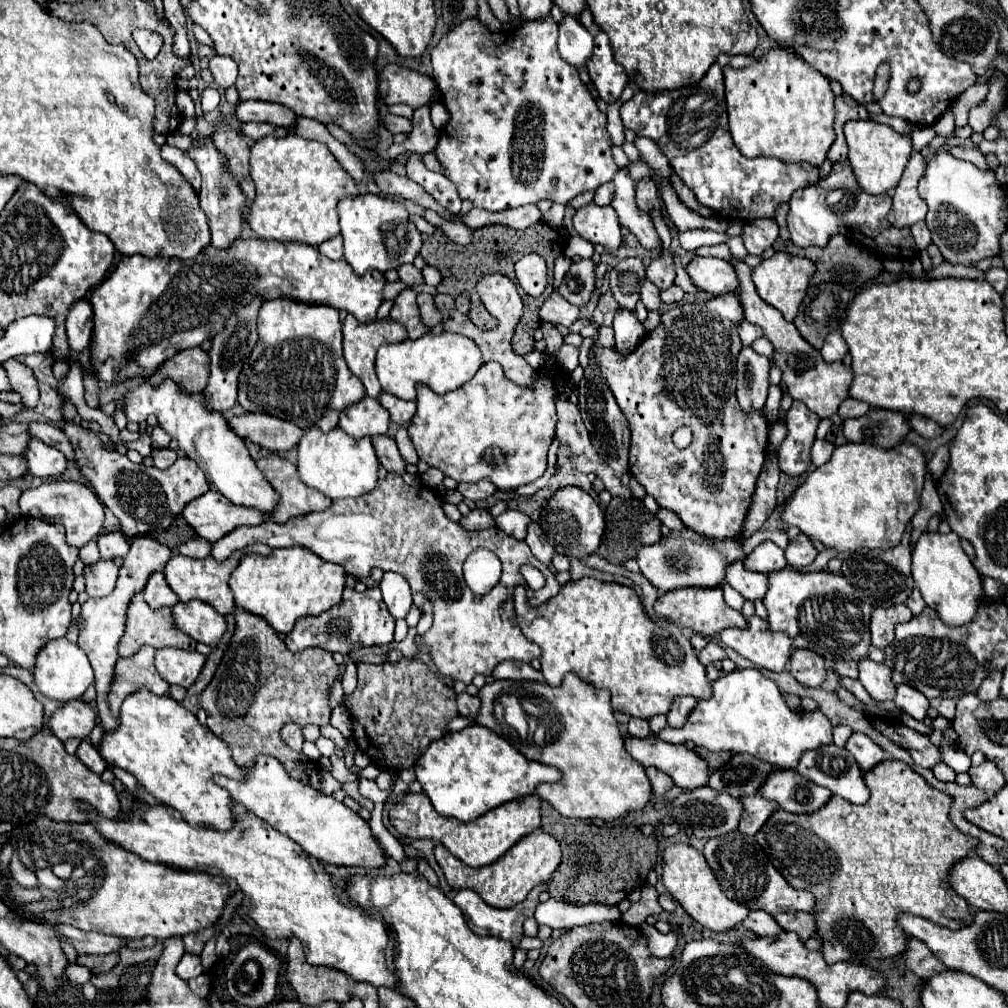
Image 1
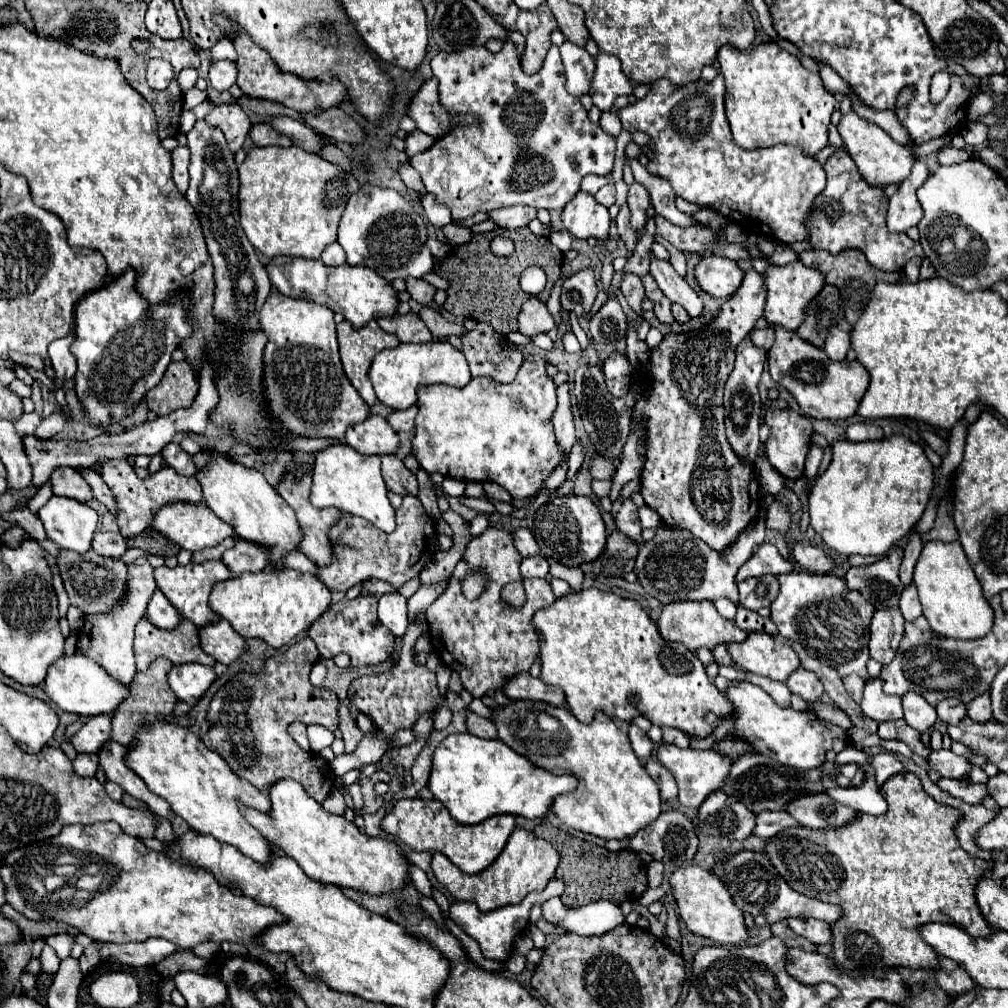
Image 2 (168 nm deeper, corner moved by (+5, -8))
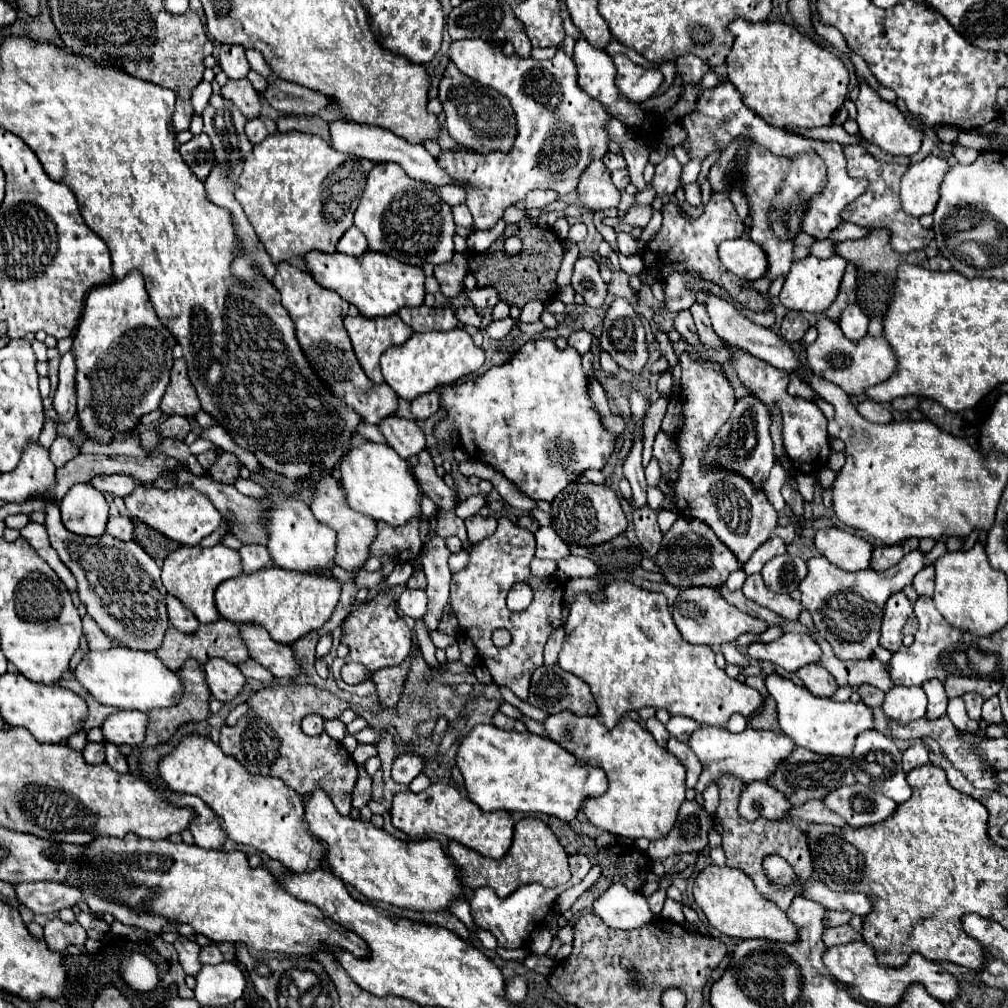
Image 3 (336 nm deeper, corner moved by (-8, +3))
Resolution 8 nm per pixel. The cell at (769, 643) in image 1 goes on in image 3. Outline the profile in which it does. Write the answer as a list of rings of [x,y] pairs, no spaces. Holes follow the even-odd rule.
[[[785,633],[773,643],[751,643],[749,657],[755,661],[773,661],[787,671],[797,671],[803,665],[819,663],[821,649],[807,635]]]

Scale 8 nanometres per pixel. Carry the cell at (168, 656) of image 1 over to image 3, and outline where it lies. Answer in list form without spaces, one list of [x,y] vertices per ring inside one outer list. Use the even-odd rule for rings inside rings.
[[[209,659],[203,665],[203,671],[211,695],[219,701],[231,701],[245,685],[241,671],[223,659]]]

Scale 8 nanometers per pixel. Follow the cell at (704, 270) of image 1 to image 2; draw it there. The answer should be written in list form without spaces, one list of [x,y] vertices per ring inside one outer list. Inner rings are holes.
[[[716,254],[702,256],[694,274],[700,288],[714,298],[730,298],[740,288],[744,278],[744,272],[734,260]]]

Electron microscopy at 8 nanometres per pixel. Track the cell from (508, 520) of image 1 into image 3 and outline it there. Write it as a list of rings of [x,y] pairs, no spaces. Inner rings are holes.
[[[539,527],[535,531],[535,539],[537,539],[535,555],[539,559],[559,561],[569,555],[569,547],[563,543],[563,539],[559,539],[559,535],[555,535],[555,531],[551,527]]]

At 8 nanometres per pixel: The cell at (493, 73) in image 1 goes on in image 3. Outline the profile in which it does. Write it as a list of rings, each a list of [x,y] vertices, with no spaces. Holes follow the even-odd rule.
[[[461,39],[453,41],[449,47],[449,59],[457,65],[461,73],[475,79],[477,83],[483,83],[485,87],[491,87],[499,91],[503,97],[511,101],[511,107],[515,111],[517,119],[517,137],[511,147],[511,151],[491,151],[491,153],[479,153],[473,149],[445,149],[435,159],[441,169],[447,171],[451,179],[463,187],[467,195],[467,207],[473,215],[473,225],[477,229],[491,229],[501,217],[507,207],[511,207],[517,201],[523,201],[527,191],[531,189],[551,189],[559,195],[569,195],[577,189],[579,179],[583,171],[589,167],[591,161],[603,159],[609,153],[609,133],[607,125],[613,119],[609,111],[605,111],[605,105],[597,99],[589,97],[579,85],[577,85],[577,69],[573,63],[573,57],[569,57],[561,47],[557,49],[555,57],[549,61],[535,61],[535,59],[523,59],[517,53],[507,57],[501,47],[493,47],[491,43],[483,39]]]

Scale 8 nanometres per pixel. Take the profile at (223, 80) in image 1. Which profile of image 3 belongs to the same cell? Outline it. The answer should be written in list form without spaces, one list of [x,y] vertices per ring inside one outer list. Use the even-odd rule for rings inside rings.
[[[221,45],[219,65],[229,79],[243,79],[251,69],[245,57],[245,49],[241,45]]]

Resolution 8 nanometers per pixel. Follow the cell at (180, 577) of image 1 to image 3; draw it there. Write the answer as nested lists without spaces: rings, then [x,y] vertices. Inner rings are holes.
[[[221,543],[215,547],[207,547],[207,549],[179,547],[177,551],[173,551],[165,557],[163,569],[161,569],[161,581],[167,589],[167,593],[181,599],[181,603],[189,611],[193,611],[193,615],[199,619],[199,623],[215,623],[221,617],[215,607],[215,601],[213,601],[215,589],[223,581],[237,577],[239,573],[241,573],[241,559],[235,549],[229,549]]]

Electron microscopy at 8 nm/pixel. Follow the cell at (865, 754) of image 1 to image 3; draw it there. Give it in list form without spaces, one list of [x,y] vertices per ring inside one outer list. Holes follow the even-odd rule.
[[[917,741],[915,745],[911,745],[909,749],[903,751],[903,771],[909,773],[911,769],[915,767],[921,767],[921,765],[927,765],[929,759],[927,759],[927,747]]]

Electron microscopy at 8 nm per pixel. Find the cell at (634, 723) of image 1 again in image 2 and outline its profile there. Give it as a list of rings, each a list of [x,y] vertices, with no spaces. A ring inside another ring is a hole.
[[[630,726],[630,742],[632,742],[632,748],[636,752],[636,756],[640,758],[640,762],[646,762],[650,756],[652,756],[652,750],[654,750],[654,744],[650,742],[650,738],[646,736],[646,732],[642,732],[638,726]]]

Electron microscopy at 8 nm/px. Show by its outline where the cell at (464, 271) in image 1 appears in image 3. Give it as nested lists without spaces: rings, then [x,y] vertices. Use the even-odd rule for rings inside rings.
[[[529,219],[507,225],[507,235],[517,235],[523,239],[523,251],[517,257],[507,257],[501,247],[501,239],[485,253],[469,251],[469,269],[477,279],[477,287],[497,289],[501,301],[517,305],[523,309],[529,301],[551,299],[555,295],[555,277],[563,261],[563,241],[553,229],[541,229],[531,225]]]

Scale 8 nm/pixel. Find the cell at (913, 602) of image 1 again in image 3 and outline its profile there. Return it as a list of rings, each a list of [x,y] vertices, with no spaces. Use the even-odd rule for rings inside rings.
[[[929,565],[925,569],[921,569],[915,579],[913,579],[913,587],[917,591],[919,597],[931,597],[933,595],[933,577],[935,577],[935,569]]]

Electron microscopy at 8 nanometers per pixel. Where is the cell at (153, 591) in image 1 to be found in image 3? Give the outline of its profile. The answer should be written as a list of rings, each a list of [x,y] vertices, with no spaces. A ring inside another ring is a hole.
[[[167,595],[165,603],[167,603],[167,613],[169,613],[169,623],[175,629],[179,629],[183,633],[191,633],[199,627],[199,621],[195,619],[195,615],[177,597]]]

